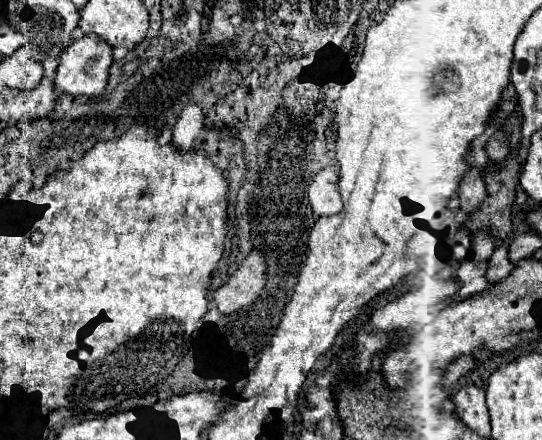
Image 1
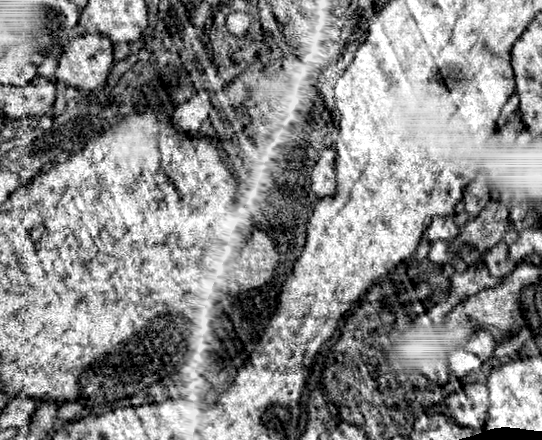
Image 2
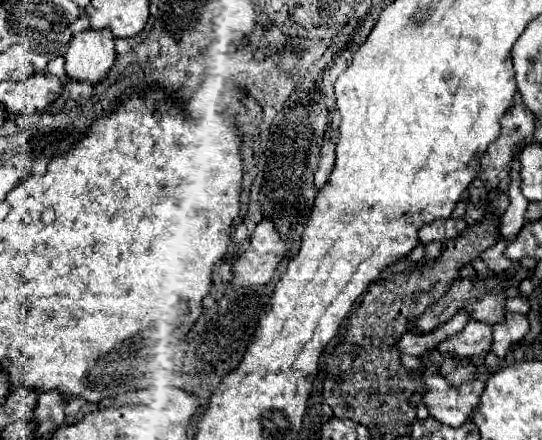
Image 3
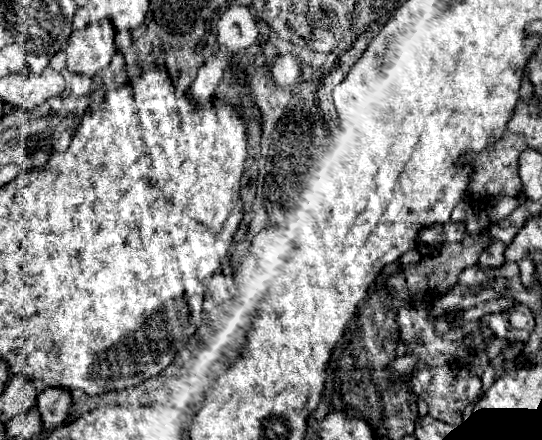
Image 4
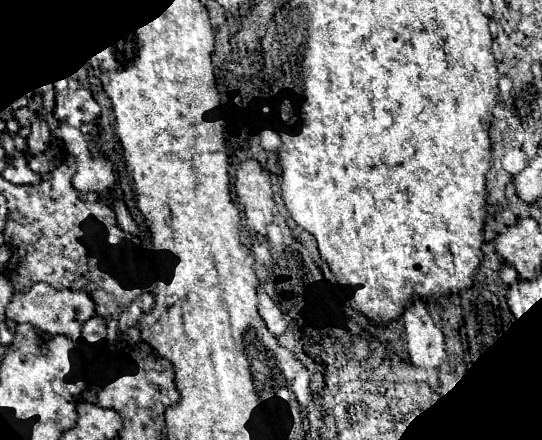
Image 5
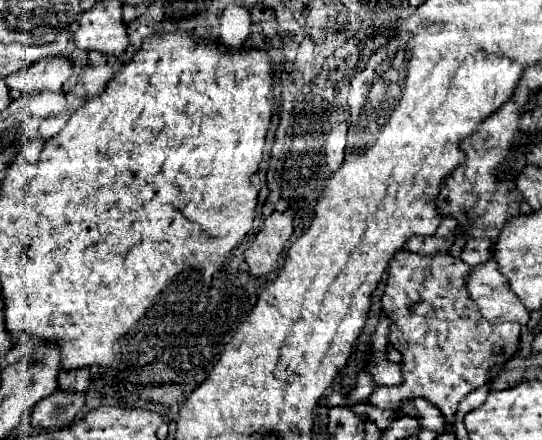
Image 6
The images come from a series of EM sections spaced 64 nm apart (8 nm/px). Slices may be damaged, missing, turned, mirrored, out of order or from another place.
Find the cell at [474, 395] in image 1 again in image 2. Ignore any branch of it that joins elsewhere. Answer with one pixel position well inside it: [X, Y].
[468, 408]

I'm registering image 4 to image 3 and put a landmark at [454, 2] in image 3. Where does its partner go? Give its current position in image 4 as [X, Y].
[454, 2]

